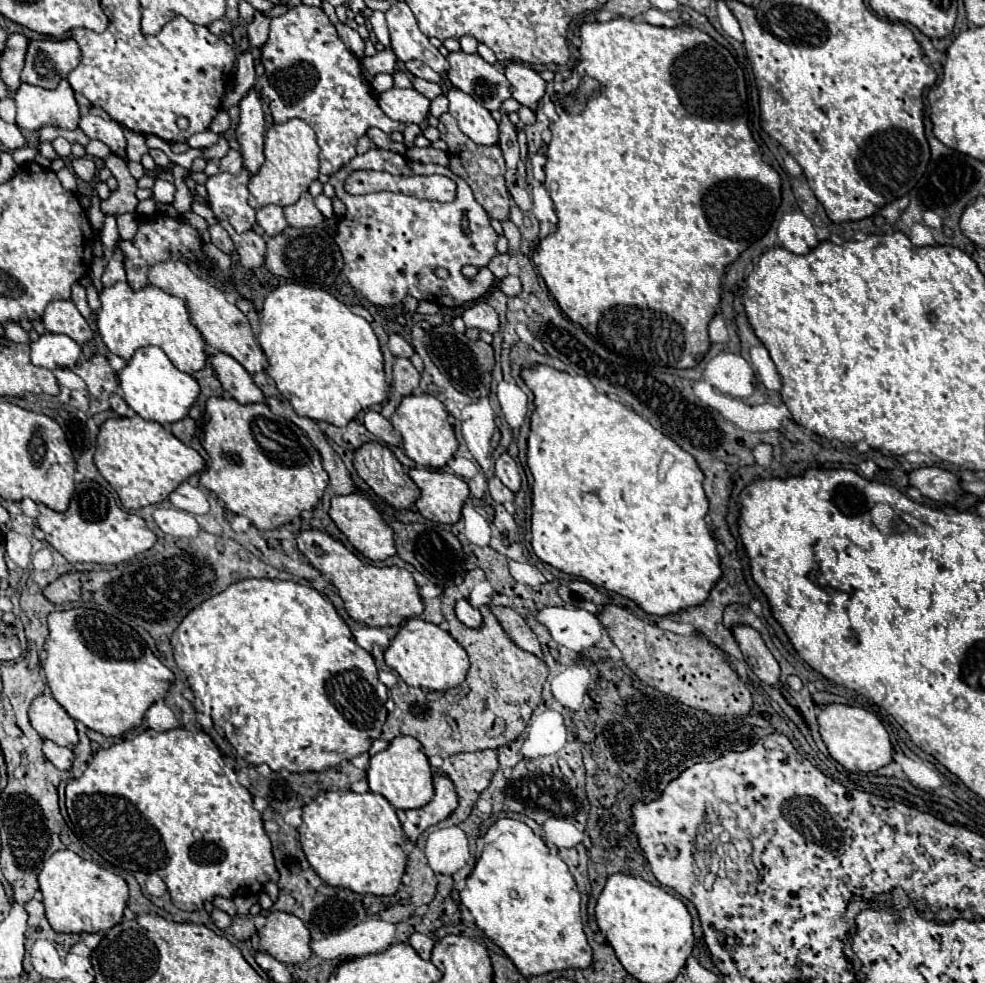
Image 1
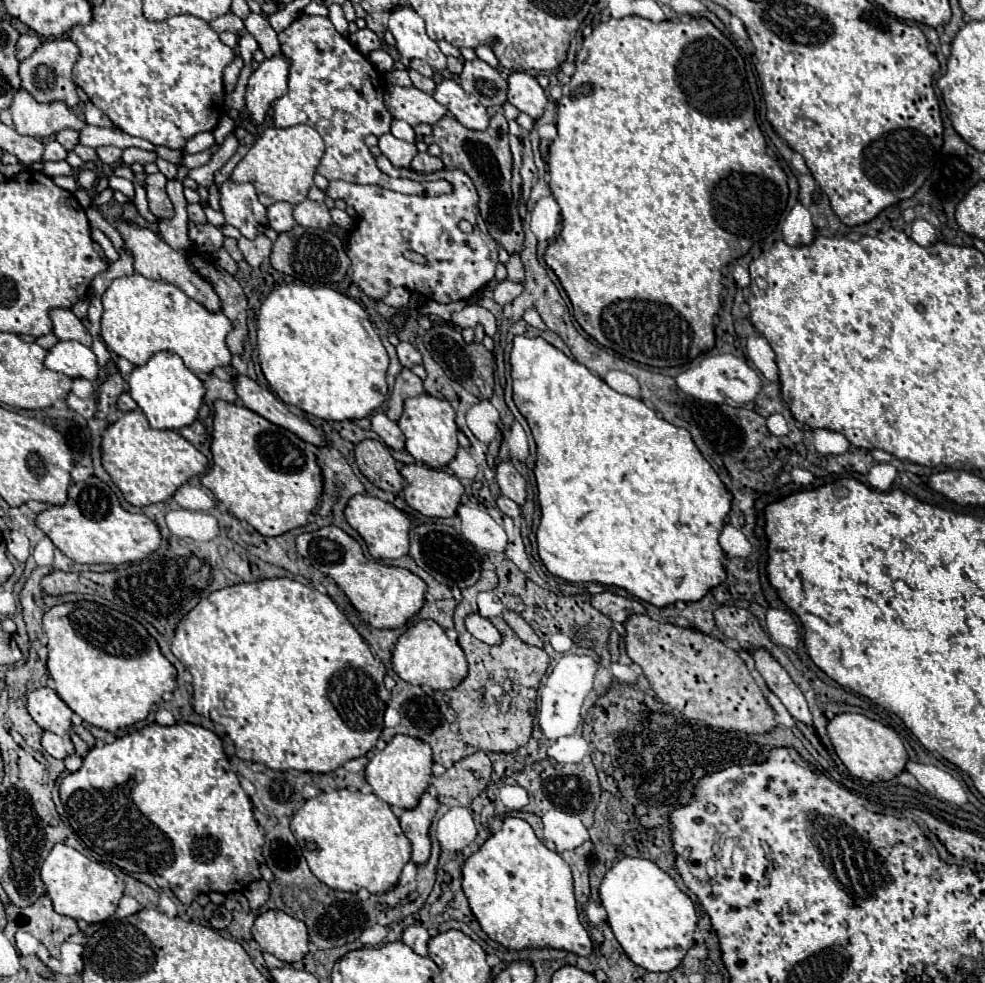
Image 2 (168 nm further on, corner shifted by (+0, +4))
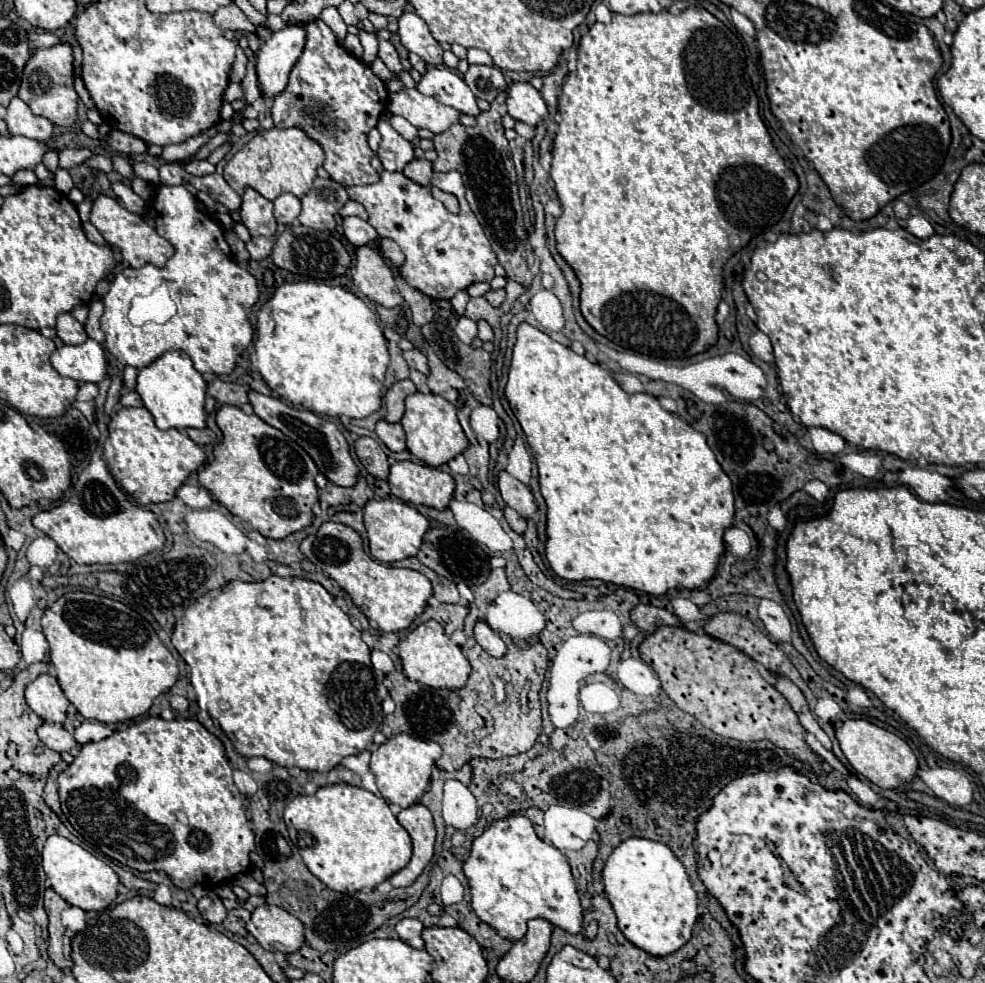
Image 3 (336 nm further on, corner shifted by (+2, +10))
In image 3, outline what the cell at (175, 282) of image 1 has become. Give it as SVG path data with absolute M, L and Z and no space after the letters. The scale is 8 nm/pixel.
M98 196L92 204L92 214L90 222L98 228L98 232L104 236L106 242L112 246L120 248L122 258L132 266L132 268L142 268L146 264L154 264L156 268L164 268L164 264L172 258L174 248L170 242L166 242L154 228L150 228L138 214L132 214L126 210L118 200L108 198L108 196Z

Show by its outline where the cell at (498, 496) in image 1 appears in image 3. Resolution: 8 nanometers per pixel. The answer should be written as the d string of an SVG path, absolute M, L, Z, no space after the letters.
M506 506L506 508L504 508L504 518L506 518L506 522L512 526L514 532L522 534L522 532L526 530L526 520L524 520L524 518L514 510L514 508Z

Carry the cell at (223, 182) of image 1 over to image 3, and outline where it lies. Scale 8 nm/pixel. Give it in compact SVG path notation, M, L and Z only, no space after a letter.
M244 190L238 214L250 236L274 236L276 220L272 214L272 202L260 196L256 190Z

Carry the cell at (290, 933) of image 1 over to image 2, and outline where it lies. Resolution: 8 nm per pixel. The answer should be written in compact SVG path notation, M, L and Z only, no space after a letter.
M266 910L252 926L252 936L262 952L274 954L282 962L298 962L308 954L306 924L282 910Z

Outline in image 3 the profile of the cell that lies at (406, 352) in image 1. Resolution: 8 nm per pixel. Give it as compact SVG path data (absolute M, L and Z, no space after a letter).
M414 348L414 350L406 350L406 352L402 352L402 358L408 362L410 368L416 368L416 370L428 374L428 362L426 362L426 356L424 356L420 350L416 350L416 348Z

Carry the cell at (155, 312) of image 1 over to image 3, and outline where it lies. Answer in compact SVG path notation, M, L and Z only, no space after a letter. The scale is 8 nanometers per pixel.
M182 184L160 186L150 214L156 222L156 232L176 248L176 254L164 268L144 266L136 270L128 266L110 282L110 290L102 298L104 314L100 318L100 328L106 334L106 348L118 362L134 368L144 368L168 350L180 350L190 356L200 374L230 374L236 366L236 358L252 342L248 314L258 302L256 278L234 262L222 228L208 214L198 210L196 198Z

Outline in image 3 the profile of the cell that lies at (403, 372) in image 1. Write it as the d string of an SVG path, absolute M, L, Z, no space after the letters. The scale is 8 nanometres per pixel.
M410 378L394 382L386 392L386 420L388 422L400 422L404 414L404 398L408 394L414 394L416 386Z

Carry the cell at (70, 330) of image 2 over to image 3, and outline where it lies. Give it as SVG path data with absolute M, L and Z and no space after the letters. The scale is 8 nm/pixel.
M60 314L58 316L56 332L64 344L84 344L88 338L84 332L84 326L72 314Z

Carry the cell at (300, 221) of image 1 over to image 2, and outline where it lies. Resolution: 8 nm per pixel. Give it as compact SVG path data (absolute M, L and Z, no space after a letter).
M316 186L310 188L306 200L294 206L296 222L304 228L322 228L322 230L326 230L332 220L330 220L330 210L326 210L324 198L326 198L326 194L322 190L318 190Z

